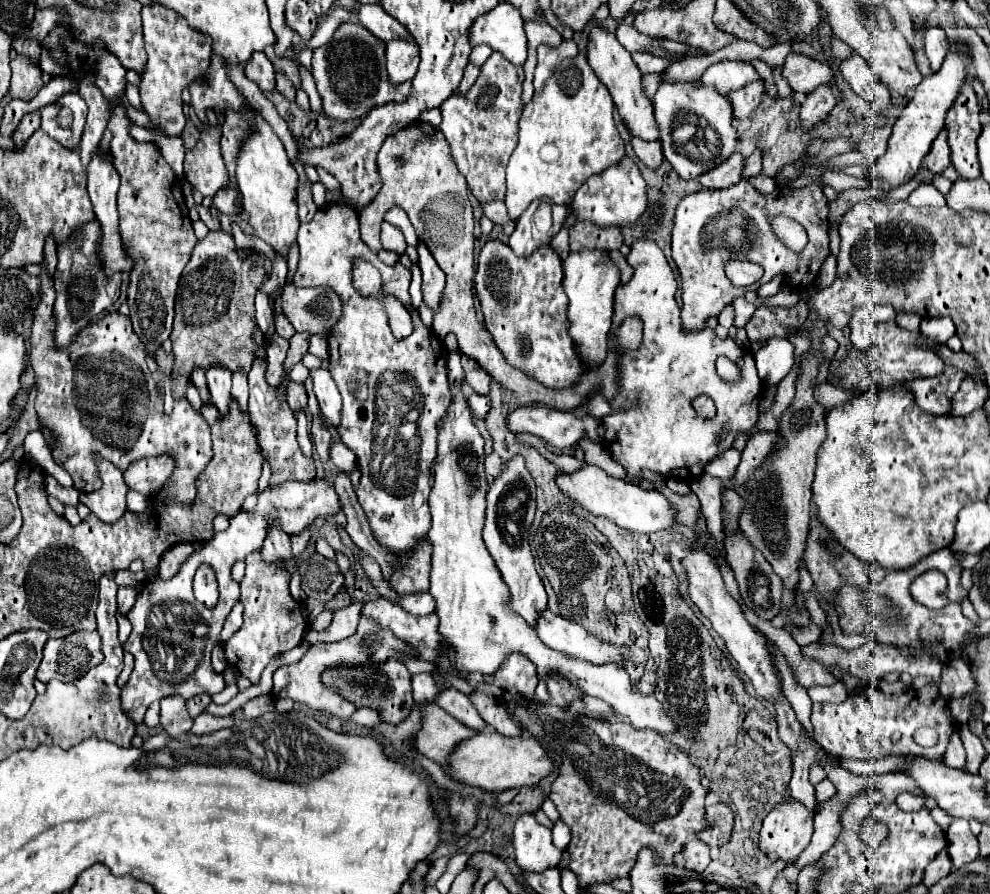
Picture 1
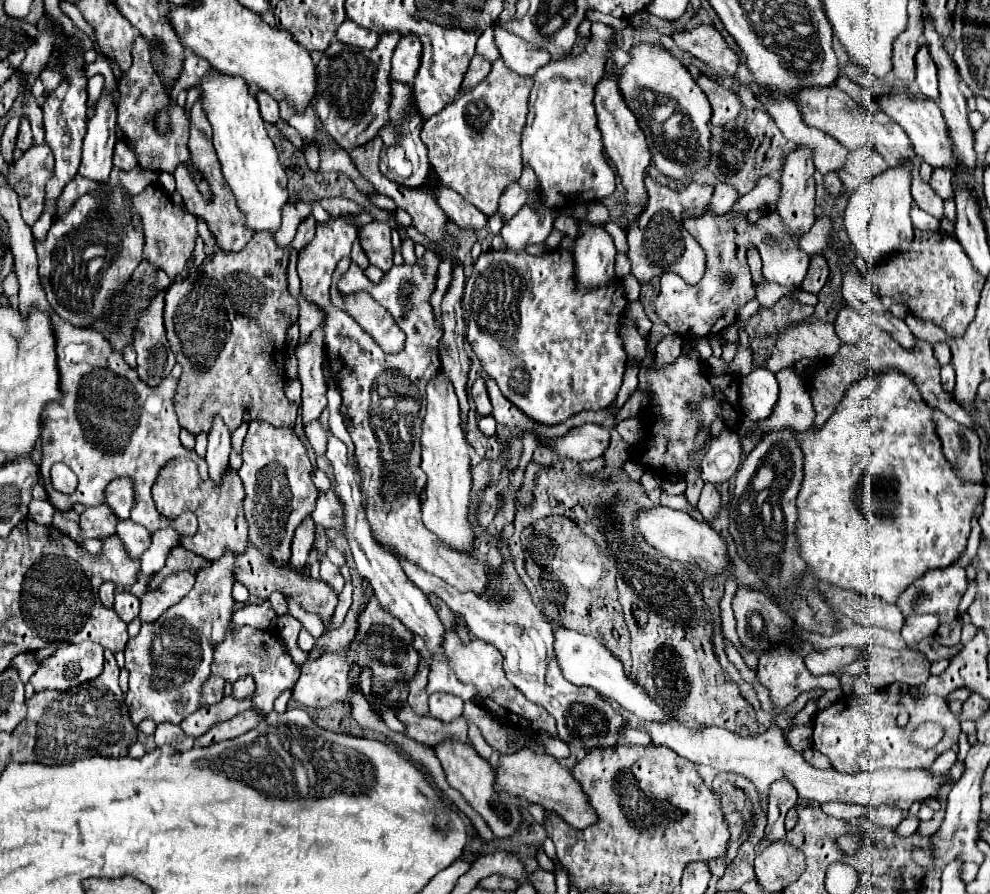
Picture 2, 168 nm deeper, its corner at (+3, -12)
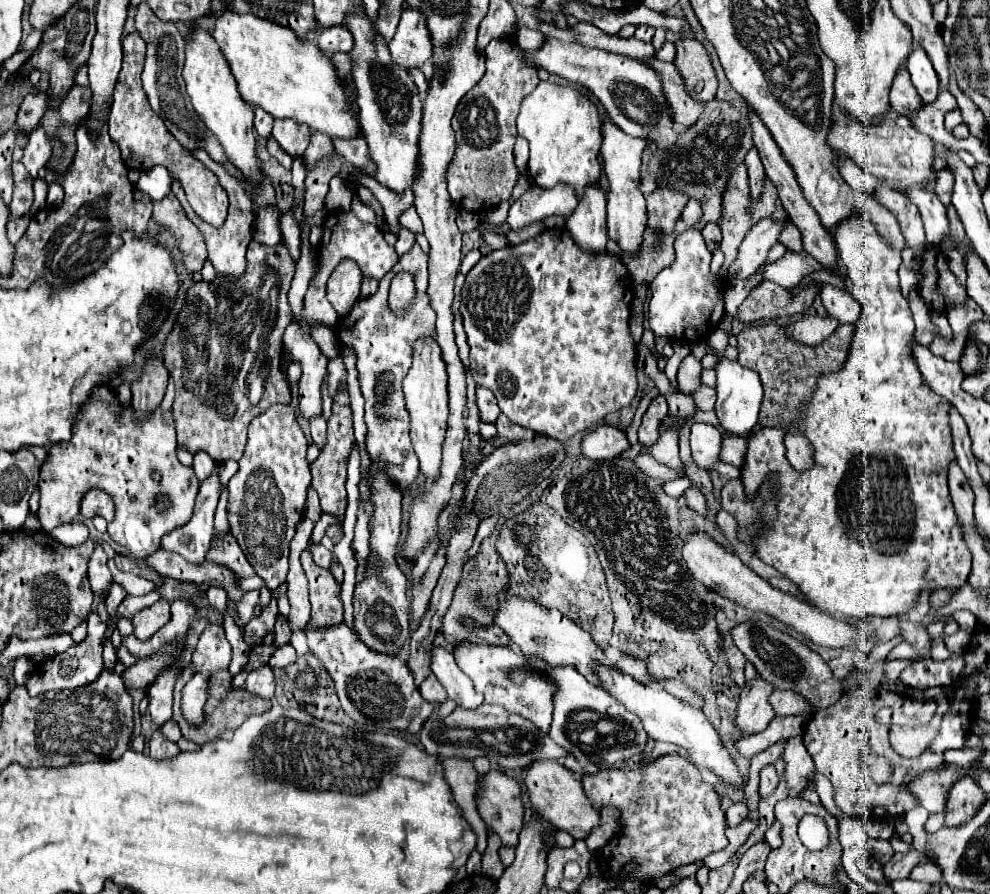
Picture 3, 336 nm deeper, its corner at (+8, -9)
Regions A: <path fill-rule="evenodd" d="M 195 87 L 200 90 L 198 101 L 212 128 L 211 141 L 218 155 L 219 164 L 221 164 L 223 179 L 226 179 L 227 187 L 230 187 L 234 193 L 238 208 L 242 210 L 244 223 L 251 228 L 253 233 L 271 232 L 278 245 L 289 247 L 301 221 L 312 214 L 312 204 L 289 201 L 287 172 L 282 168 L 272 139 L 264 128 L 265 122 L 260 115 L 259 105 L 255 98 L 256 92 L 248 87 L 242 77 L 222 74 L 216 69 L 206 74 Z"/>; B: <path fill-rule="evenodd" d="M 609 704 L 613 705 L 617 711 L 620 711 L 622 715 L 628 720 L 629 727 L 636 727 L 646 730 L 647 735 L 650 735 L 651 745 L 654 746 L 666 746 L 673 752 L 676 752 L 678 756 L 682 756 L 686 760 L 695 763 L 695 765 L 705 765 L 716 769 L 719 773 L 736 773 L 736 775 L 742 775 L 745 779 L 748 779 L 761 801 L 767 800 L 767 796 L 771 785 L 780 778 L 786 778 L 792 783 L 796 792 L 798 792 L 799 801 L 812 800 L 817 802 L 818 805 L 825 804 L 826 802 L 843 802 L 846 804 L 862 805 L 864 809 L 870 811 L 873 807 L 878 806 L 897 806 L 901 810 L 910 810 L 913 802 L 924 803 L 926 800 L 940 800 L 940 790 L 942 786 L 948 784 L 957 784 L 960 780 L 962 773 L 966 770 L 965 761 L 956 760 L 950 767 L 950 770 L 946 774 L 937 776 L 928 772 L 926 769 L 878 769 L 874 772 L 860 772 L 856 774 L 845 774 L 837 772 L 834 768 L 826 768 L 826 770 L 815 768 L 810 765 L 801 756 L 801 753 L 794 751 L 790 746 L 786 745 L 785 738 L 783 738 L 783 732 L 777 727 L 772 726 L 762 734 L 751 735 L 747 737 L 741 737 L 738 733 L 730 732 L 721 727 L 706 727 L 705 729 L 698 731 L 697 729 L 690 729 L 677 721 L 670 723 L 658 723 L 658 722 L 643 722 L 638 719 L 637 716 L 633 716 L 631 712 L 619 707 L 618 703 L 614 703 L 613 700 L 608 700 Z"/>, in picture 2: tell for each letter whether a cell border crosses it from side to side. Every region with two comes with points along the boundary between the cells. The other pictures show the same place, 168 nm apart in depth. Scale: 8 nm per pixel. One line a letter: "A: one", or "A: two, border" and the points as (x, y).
A: two, border (289, 201), (281, 209), (280, 227), (272, 234)
B: one

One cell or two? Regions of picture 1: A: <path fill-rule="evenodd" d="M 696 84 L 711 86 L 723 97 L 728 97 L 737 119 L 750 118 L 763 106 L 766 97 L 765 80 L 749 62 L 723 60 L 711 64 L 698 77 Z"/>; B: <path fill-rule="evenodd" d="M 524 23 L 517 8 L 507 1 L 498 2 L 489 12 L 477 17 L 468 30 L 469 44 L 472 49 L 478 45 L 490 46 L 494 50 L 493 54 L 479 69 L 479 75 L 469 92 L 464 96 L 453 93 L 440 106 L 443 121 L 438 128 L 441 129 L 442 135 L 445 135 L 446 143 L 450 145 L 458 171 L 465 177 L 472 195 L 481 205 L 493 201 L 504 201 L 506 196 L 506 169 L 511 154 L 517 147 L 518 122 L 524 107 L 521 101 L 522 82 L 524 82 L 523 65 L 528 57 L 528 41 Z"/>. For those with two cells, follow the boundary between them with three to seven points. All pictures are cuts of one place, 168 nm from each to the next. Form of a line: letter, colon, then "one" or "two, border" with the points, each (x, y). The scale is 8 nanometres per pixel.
A: two, border (759, 78), (735, 89), (728, 96)
B: two, border (494, 51), (499, 51), (512, 63), (522, 65)

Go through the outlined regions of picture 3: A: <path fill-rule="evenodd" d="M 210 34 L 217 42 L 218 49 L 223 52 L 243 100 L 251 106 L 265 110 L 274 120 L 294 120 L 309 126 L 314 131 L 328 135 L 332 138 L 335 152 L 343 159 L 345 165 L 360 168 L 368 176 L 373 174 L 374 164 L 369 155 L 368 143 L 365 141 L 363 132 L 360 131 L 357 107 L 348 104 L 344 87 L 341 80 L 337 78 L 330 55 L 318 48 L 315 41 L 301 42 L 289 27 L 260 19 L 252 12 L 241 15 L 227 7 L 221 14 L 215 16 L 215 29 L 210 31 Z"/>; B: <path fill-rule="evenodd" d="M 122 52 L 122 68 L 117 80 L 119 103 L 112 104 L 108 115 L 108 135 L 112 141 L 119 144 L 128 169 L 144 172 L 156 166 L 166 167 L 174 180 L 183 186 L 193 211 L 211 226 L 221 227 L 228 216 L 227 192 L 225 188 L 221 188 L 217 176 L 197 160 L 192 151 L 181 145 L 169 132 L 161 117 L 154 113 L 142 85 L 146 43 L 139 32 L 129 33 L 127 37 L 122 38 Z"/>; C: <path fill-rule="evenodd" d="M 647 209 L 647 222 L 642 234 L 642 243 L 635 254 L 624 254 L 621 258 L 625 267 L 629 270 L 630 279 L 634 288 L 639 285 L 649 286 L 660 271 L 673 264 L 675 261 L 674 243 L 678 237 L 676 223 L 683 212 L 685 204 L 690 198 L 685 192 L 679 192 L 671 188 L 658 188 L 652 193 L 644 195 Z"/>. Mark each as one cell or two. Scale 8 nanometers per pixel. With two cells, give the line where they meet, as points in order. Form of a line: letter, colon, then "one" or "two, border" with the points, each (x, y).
A: two, border (359, 130), (352, 137), (334, 136), (332, 138)
B: one
C: one

